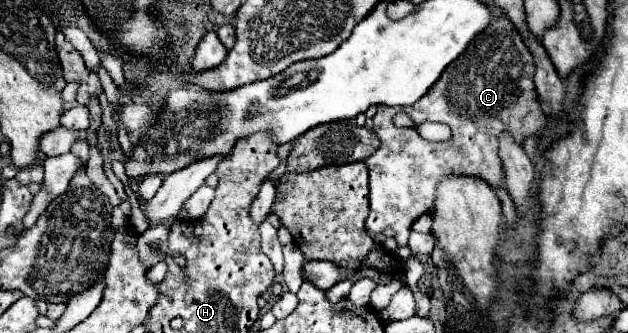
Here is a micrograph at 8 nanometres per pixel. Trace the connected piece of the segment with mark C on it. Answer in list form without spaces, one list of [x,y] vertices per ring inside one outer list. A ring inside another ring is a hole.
[[[495,17],[473,43],[443,71],[437,83],[403,111],[415,121],[437,121],[451,127],[453,137],[445,143],[425,141],[417,129],[399,129],[391,125],[393,115],[401,107],[377,107],[373,117],[373,131],[381,147],[365,159],[369,169],[371,213],[367,229],[381,233],[391,227],[399,247],[407,247],[413,221],[429,213],[435,201],[435,189],[443,175],[471,175],[493,187],[505,185],[505,175],[497,155],[497,135],[509,131],[517,143],[529,135],[541,135],[545,129],[545,115],[537,101],[533,83],[535,65],[533,55],[525,47],[517,27],[507,17]]]

